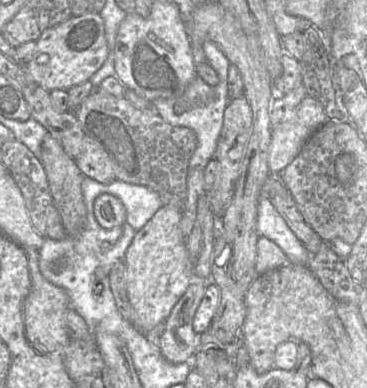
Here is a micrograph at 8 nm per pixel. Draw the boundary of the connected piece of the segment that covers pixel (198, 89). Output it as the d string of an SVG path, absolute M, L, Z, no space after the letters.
M212 41L202 44L205 60L215 69L219 76L219 83L210 86L198 74L188 84L182 96L178 98L158 99L153 102L156 113L173 126L190 128L196 135L196 149L190 159L190 170L204 169L208 161L216 152L218 139L223 127L224 111L231 100L228 86L228 73L231 63L225 54Z

